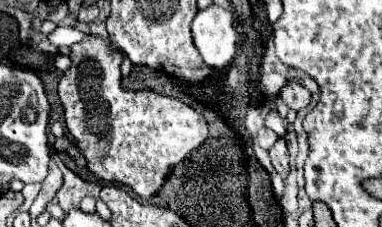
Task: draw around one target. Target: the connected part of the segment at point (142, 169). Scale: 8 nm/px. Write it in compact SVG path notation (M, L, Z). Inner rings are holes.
M87 36L83 42L71 46L71 66L59 82L59 98L65 108L65 124L69 132L77 138L79 152L87 158L87 170L107 182L107 176L115 176L117 182L131 186L141 198L151 198L167 180L169 170L181 162L193 148L201 146L207 138L205 118L177 98L167 98L157 92L127 92L121 88L119 64L123 54L111 48L113 42L101 40L97 36Z

